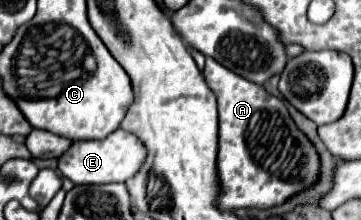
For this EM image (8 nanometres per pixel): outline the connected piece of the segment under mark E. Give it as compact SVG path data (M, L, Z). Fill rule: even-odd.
M115 130L103 140L81 140L73 142L71 148L59 158L59 170L73 184L109 184L109 182L127 182L133 178L147 158L147 148L137 136L125 130Z

